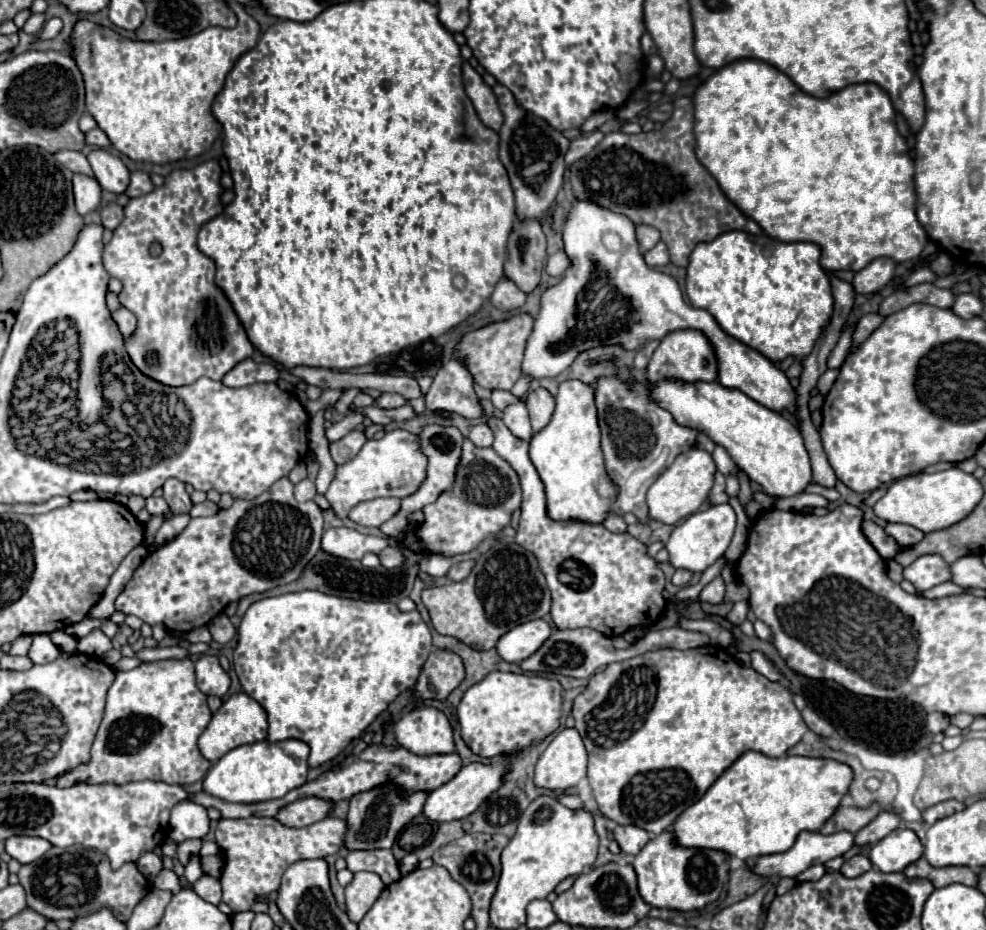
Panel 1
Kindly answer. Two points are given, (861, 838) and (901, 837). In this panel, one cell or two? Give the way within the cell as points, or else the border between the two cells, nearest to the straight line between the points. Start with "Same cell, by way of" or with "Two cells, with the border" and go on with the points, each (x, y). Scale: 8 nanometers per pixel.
Two cells, with the border (872, 845), (882, 840), (882, 838), (888, 836), (888, 834), (896, 830), (896, 828), (901, 827)

